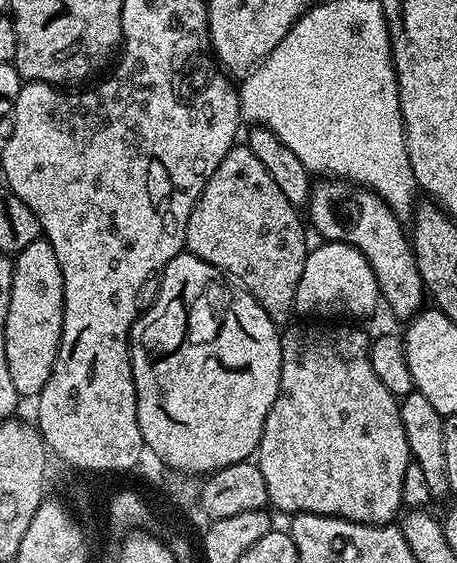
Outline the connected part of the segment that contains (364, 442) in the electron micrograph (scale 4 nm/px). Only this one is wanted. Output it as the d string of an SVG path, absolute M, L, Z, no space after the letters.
M300 323L297 327L291 327L289 326L287 328L289 331L285 330L280 337L282 349L280 388L278 397L266 417L266 425L262 429L258 448L258 466L262 477L266 477L269 504L273 508L276 506L280 511L288 511L287 513L335 515L341 519L353 519L355 523L391 524L402 511L402 477L406 477L406 473L410 470L413 457L406 437L406 429L402 425L397 396L392 395L390 389L382 385L382 381L378 381L378 373L374 373L374 365L370 365L368 356L370 335L359 331L356 327L335 327L332 323Z

